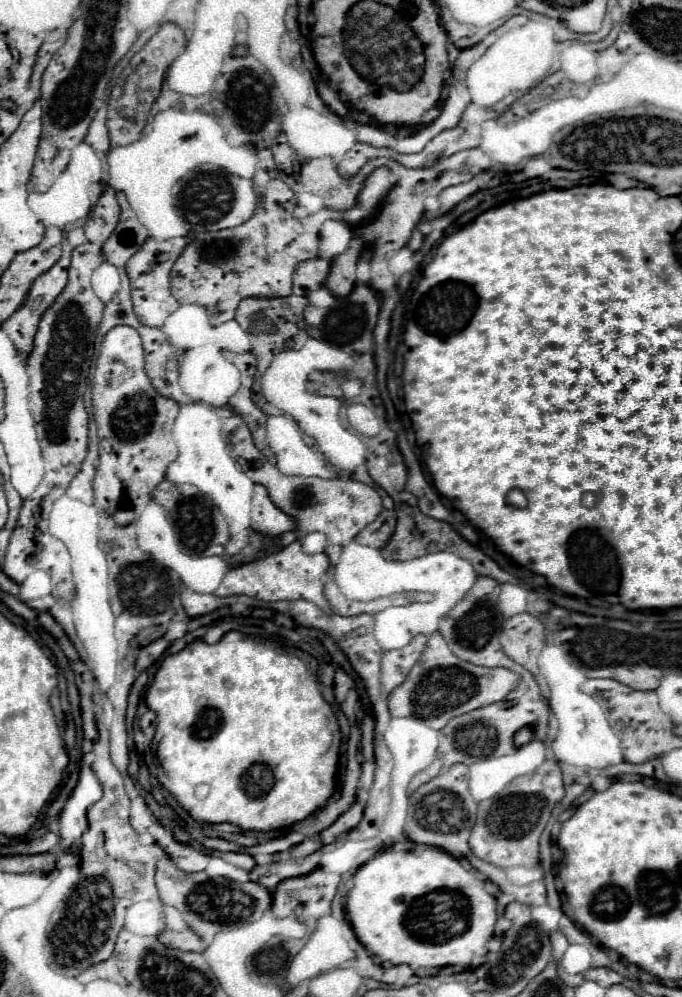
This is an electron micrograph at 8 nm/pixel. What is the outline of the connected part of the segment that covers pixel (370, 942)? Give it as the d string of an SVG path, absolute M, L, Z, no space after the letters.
M396 843L386 847L353 874L353 888L347 894L347 918L357 940L383 962L407 964L413 970L421 966L471 966L471 956L485 956L487 942L493 936L497 920L495 898L485 890L485 882L471 873L476 870L466 857L455 857L434 846L415 844L415 849Z

